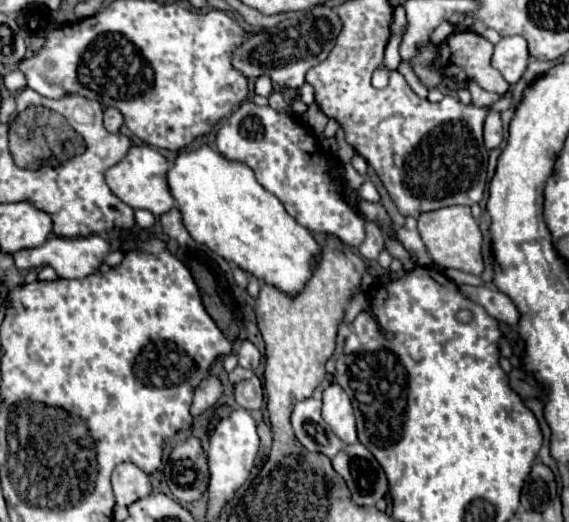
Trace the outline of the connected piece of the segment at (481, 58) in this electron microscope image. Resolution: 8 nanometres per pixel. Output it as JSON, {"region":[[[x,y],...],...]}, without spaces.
{"region":[[[458,32],[458,34],[452,34],[446,42],[444,42],[444,50],[438,52],[438,62],[436,66],[442,70],[442,74],[454,78],[454,80],[460,80],[460,82],[466,82],[466,80],[476,80],[478,84],[482,84],[484,90],[488,92],[496,92],[496,94],[506,94],[510,84],[502,78],[502,74],[490,64],[490,58],[492,58],[492,44],[482,38],[480,34],[474,34],[474,32]]]}

